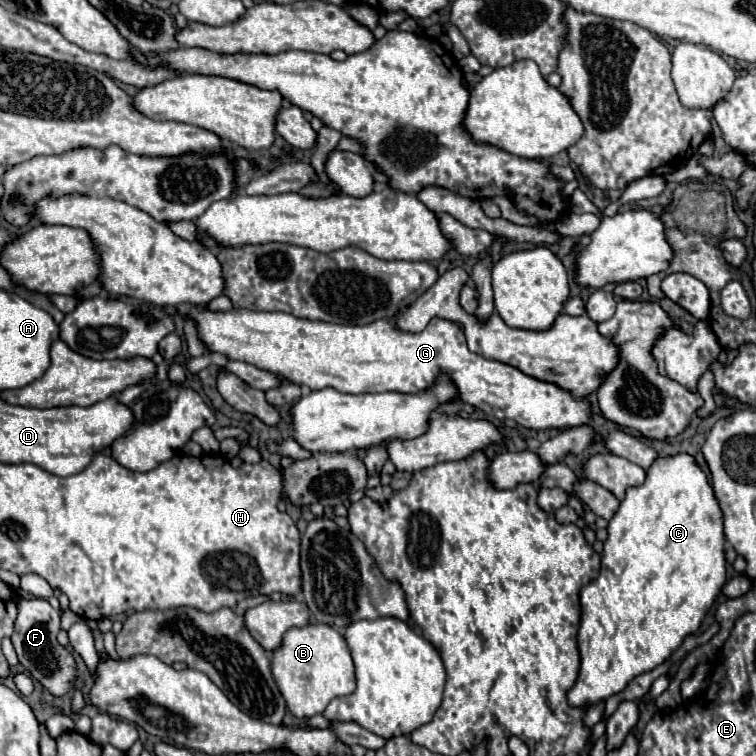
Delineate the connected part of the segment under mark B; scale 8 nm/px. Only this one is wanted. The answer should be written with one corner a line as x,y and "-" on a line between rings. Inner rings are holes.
310,622
308,626
286,630
282,646
270,654
270,666
288,710
300,720
320,714
330,700
354,692
354,664
346,640
326,624

